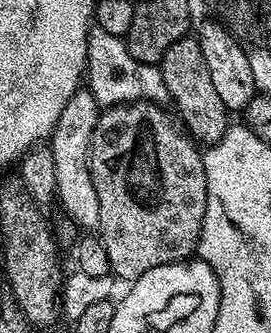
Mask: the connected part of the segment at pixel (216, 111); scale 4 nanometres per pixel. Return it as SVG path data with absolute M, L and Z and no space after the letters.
M186 37L175 41L175 45L167 49L159 66L165 82L165 94L177 106L176 118L189 138L198 145L212 145L222 139L231 119L219 93L215 93L211 72L207 69L207 61L203 61L203 49L199 49L196 38Z

